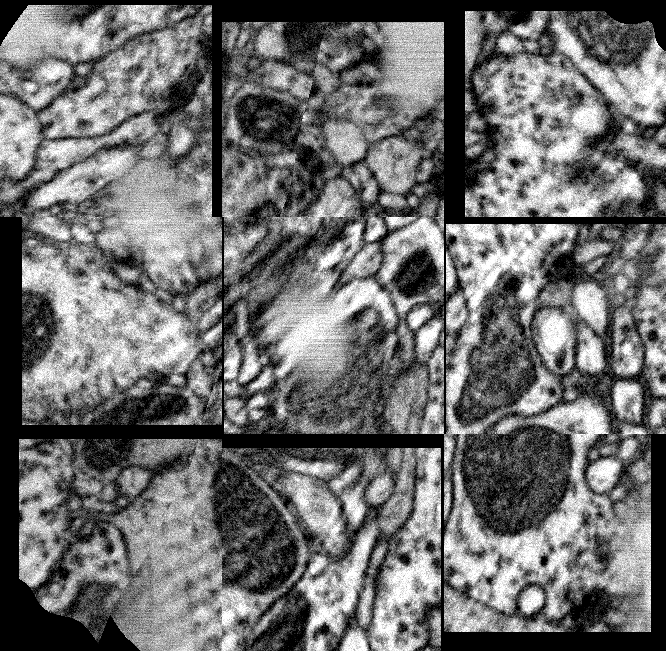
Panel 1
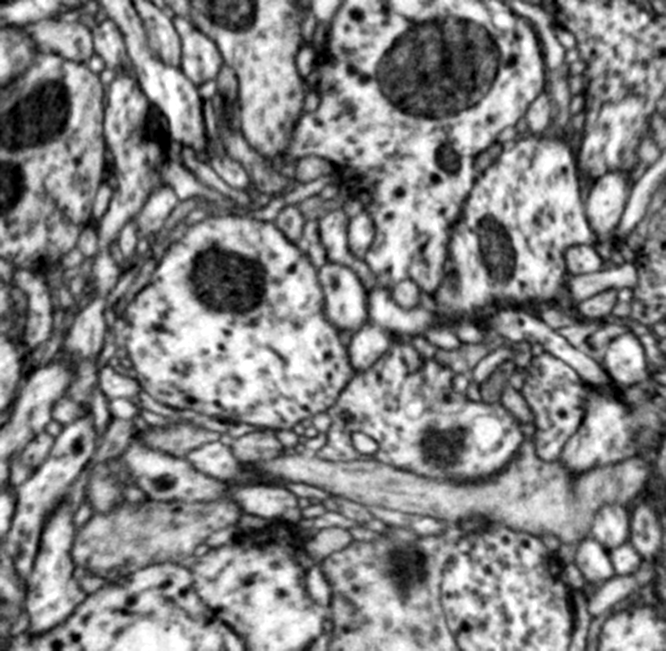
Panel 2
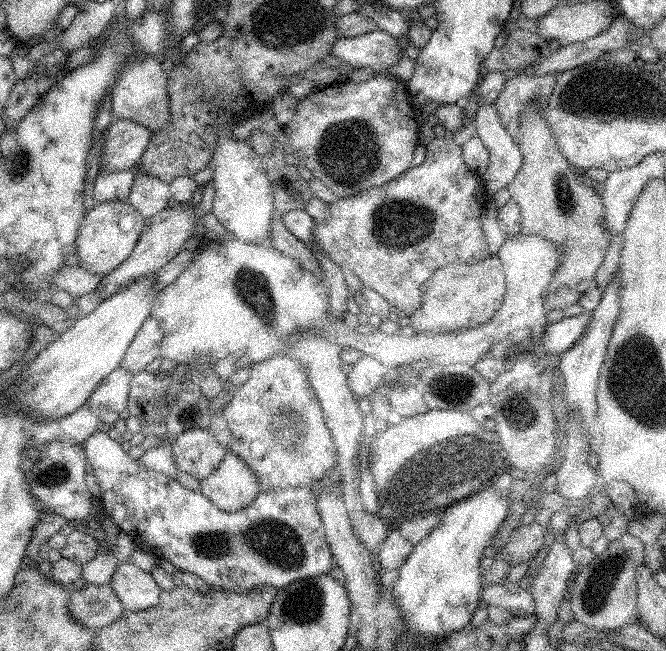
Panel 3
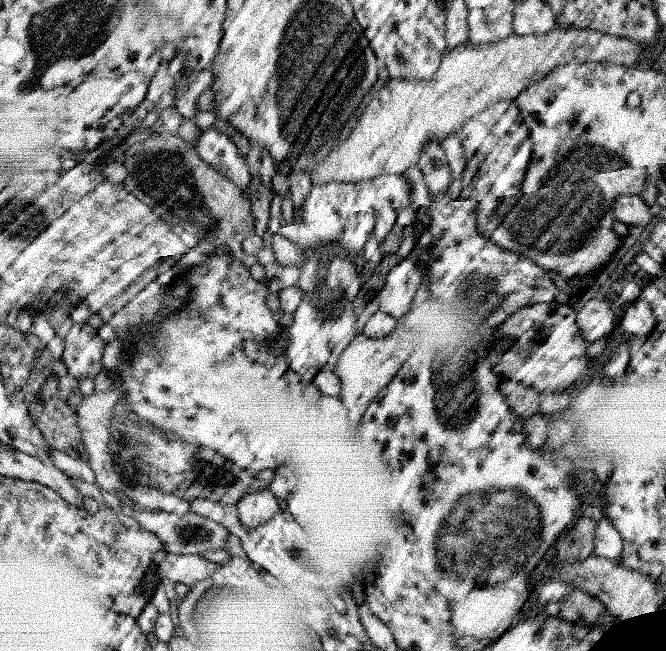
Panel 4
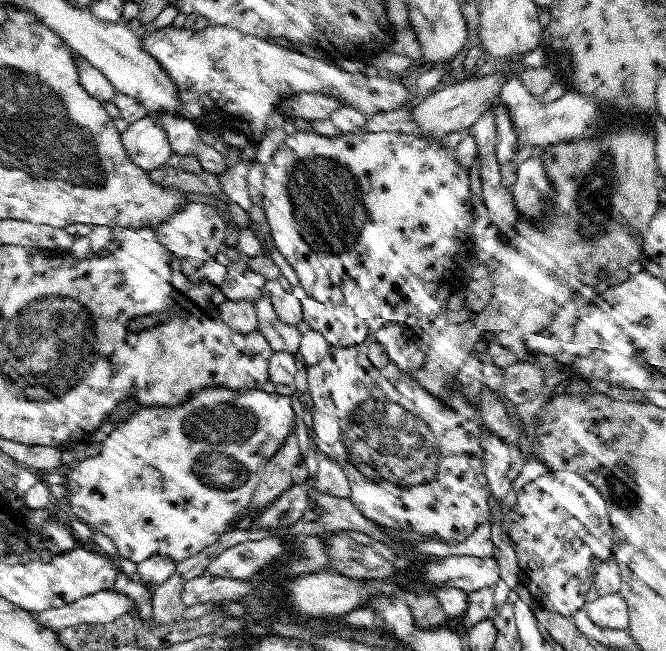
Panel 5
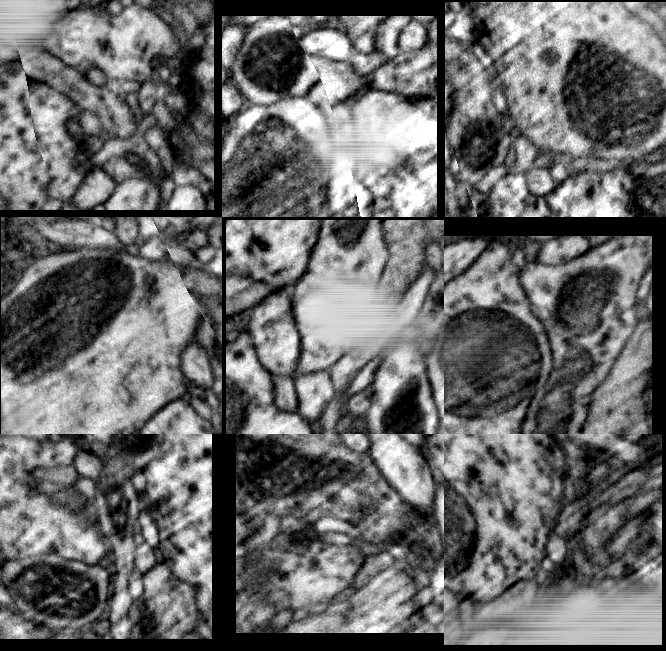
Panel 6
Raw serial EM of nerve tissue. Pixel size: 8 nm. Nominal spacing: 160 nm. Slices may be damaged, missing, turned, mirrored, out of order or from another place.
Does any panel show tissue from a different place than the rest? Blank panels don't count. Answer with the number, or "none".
3

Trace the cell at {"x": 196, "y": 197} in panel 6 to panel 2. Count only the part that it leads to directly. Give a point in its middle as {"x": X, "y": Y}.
{"x": 172, "y": 91}

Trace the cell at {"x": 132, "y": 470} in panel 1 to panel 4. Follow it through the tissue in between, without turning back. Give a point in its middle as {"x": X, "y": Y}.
{"x": 220, "y": 150}

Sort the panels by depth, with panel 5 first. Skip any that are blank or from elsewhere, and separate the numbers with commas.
5, 2, 4, 1, 6

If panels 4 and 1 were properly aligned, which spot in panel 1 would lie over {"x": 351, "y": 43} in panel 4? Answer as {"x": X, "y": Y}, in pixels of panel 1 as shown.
{"x": 273, "y": 570}

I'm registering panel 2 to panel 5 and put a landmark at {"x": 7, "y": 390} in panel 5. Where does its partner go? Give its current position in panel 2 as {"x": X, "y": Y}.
{"x": 485, "y": 42}

